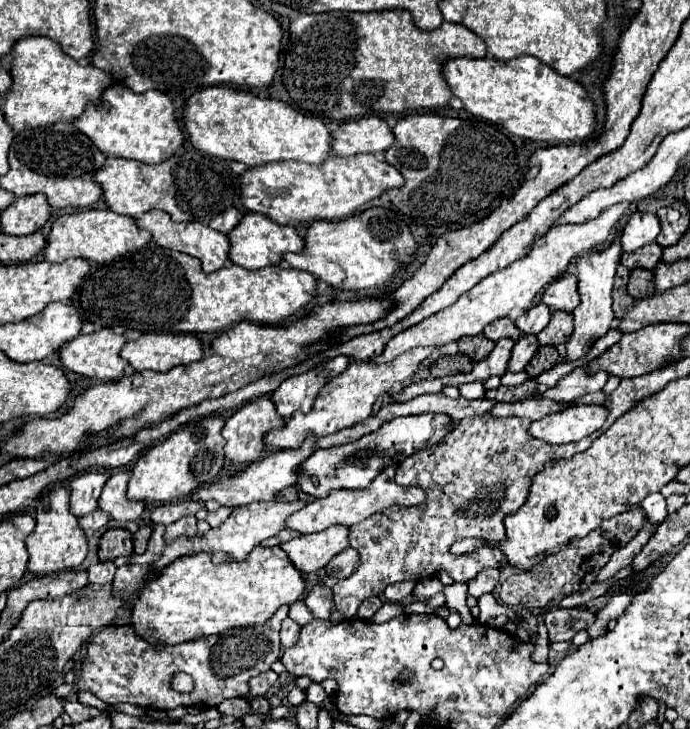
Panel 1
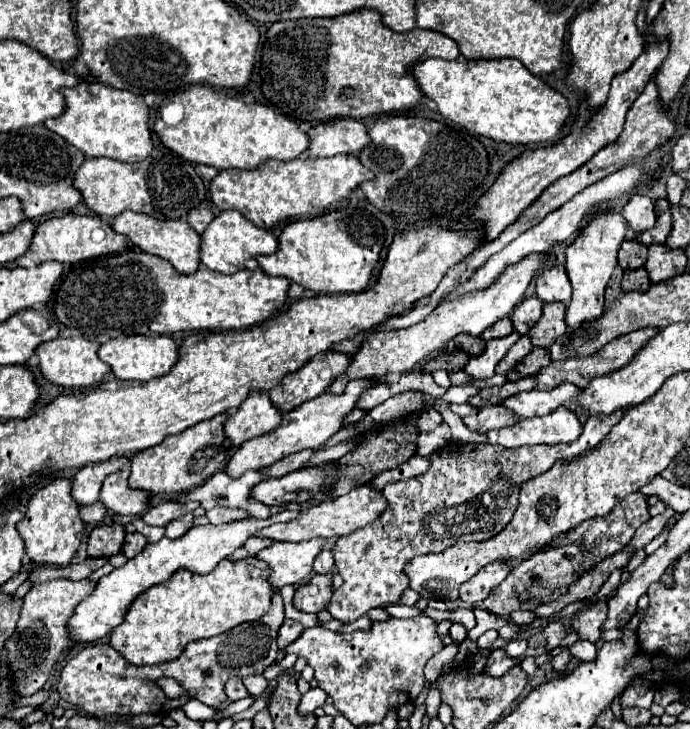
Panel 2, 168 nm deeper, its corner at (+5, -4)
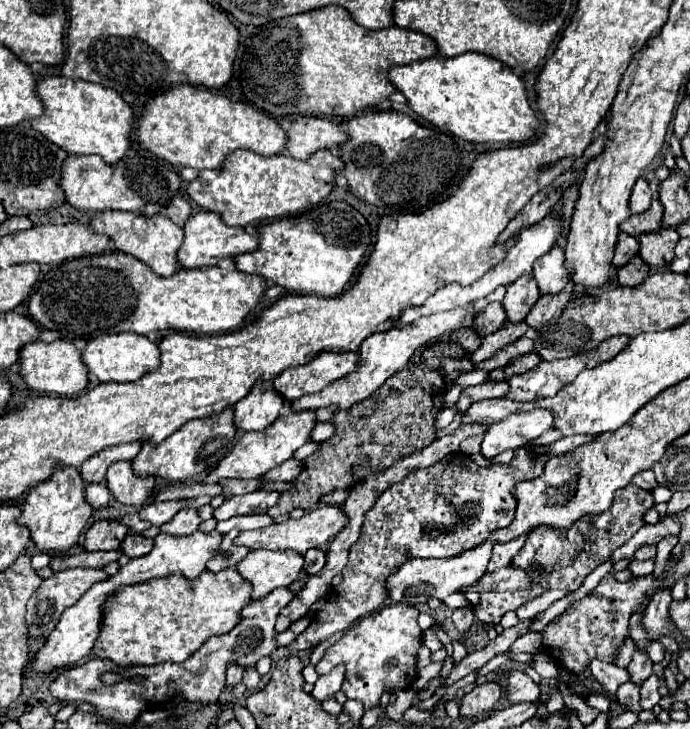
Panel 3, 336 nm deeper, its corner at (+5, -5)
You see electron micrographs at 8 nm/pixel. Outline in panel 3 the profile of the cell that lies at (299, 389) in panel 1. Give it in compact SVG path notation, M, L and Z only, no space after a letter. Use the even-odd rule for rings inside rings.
M322 352L312 362L284 370L272 384L288 402L320 392L326 384L354 370L358 352Z

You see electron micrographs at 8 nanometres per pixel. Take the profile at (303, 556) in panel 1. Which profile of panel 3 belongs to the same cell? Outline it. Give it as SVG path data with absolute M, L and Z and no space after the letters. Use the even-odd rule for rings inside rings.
M250 550L236 570L252 584L252 598L262 598L274 588L298 580L304 570L304 556L292 550Z

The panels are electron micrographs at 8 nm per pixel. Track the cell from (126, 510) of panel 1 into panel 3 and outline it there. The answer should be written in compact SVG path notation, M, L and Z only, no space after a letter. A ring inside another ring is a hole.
M116 462L106 472L106 484L116 502L140 508L152 496L154 478L138 478L132 474L130 462Z

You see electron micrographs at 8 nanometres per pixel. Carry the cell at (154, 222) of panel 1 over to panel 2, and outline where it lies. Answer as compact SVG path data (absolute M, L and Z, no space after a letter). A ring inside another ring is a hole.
M126 211L126 213L116 215L112 219L110 227L116 233L128 237L144 253L150 253L150 255L156 255L156 257L170 261L178 273L194 273L198 269L198 237L200 235L194 233L194 229L190 229L190 225L186 221L176 221L176 219L174 221L160 221L150 215Z

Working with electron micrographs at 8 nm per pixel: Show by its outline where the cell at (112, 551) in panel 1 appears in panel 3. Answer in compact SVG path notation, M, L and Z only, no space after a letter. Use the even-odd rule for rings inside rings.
M100 520L86 532L86 550L118 550L128 534L128 526L118 520Z

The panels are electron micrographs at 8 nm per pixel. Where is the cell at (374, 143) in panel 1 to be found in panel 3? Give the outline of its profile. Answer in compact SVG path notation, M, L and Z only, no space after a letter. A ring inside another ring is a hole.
M298 116L288 130L288 152L292 158L306 160L318 150L334 150L346 140L346 132L328 118Z

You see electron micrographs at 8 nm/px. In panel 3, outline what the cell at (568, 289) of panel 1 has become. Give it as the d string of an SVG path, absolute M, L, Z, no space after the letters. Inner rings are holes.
M554 246L548 254L538 258L538 262L534 262L534 280L538 282L540 294L558 294L564 290L570 282L570 272L564 268L564 250L560 246Z

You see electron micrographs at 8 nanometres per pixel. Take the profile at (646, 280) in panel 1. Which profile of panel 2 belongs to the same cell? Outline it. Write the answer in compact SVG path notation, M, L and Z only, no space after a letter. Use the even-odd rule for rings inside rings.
M644 267L634 271L624 271L624 277L622 277L624 291L646 291L648 287L650 287L650 277Z

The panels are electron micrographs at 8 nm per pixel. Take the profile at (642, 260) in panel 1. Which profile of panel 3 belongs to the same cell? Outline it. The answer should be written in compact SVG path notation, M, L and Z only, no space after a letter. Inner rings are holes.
M620 234L618 236L618 246L616 246L616 256L612 260L614 266L626 266L626 262L630 262L630 258L634 258L634 254L638 254L638 240L632 238L630 234Z

